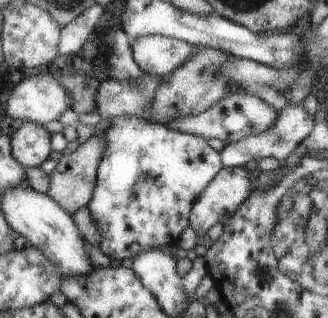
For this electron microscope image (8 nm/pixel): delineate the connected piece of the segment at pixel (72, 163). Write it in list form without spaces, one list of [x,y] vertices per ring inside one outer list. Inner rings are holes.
[[[105,133],[92,135],[76,150],[64,153],[56,168],[49,174],[49,188],[46,194],[52,197],[67,213],[73,215],[78,209],[87,206],[92,198],[96,187],[98,165],[105,146]]]

